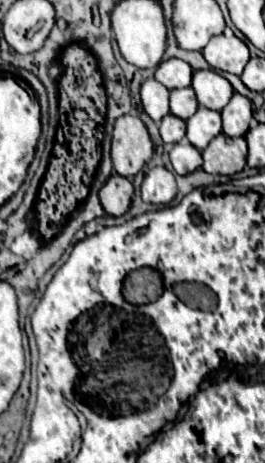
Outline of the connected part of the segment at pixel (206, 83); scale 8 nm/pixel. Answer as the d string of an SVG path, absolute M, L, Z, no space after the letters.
M206 69L206 71L194 71L194 77L192 77L192 87L196 91L196 97L198 97L198 103L206 109L214 109L214 111L220 111L226 107L226 103L230 101L234 89L232 85L222 77L218 75L216 71L212 69Z

